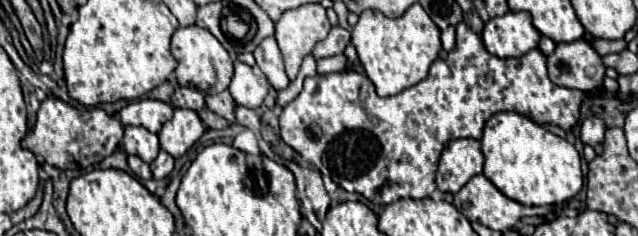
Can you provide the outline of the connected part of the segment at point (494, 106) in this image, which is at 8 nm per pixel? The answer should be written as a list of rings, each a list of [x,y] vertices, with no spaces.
[[[460,22],[456,26],[454,50],[448,52],[444,60],[438,58],[422,82],[394,96],[380,98],[368,76],[358,72],[338,72],[324,76],[318,74],[314,78],[306,78],[302,92],[280,114],[280,136],[324,176],[330,174],[330,178],[346,192],[358,192],[370,202],[384,206],[400,198],[430,196],[436,190],[434,176],[444,146],[456,138],[480,140],[482,128],[492,114],[514,110],[532,118],[536,124],[554,124],[570,130],[578,122],[580,104],[590,97],[617,98],[618,92],[611,93],[598,88],[590,96],[580,90],[554,86],[546,72],[546,58],[538,48],[520,58],[498,58],[486,50],[482,38],[476,32]]]

